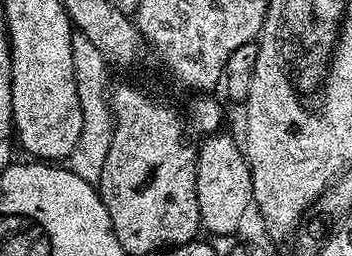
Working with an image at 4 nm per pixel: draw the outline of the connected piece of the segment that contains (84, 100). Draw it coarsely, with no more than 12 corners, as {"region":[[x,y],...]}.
{"region":[[79,32],[73,71],[84,127],[65,159],[96,184],[114,135],[110,65]]}

